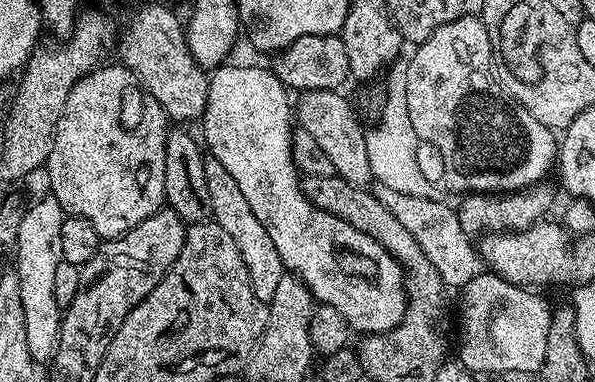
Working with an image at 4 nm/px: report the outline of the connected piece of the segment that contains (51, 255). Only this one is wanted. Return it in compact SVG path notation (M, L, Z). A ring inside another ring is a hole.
M45 195L39 201L29 202L26 205L26 214L22 216L20 221L20 231L18 232L18 244L16 246L16 254L18 253L18 266L16 266L16 272L20 279L20 300L24 303L24 328L28 330L28 351L34 357L35 362L42 363L42 361L49 362L53 358L56 347L58 346L58 332L62 326L62 314L63 310L59 309L56 303L56 294L53 293L53 289L56 288L56 267L60 267L62 262L62 252L60 251L60 227L62 226L62 218L64 216L64 210L62 204L56 200L53 195Z

